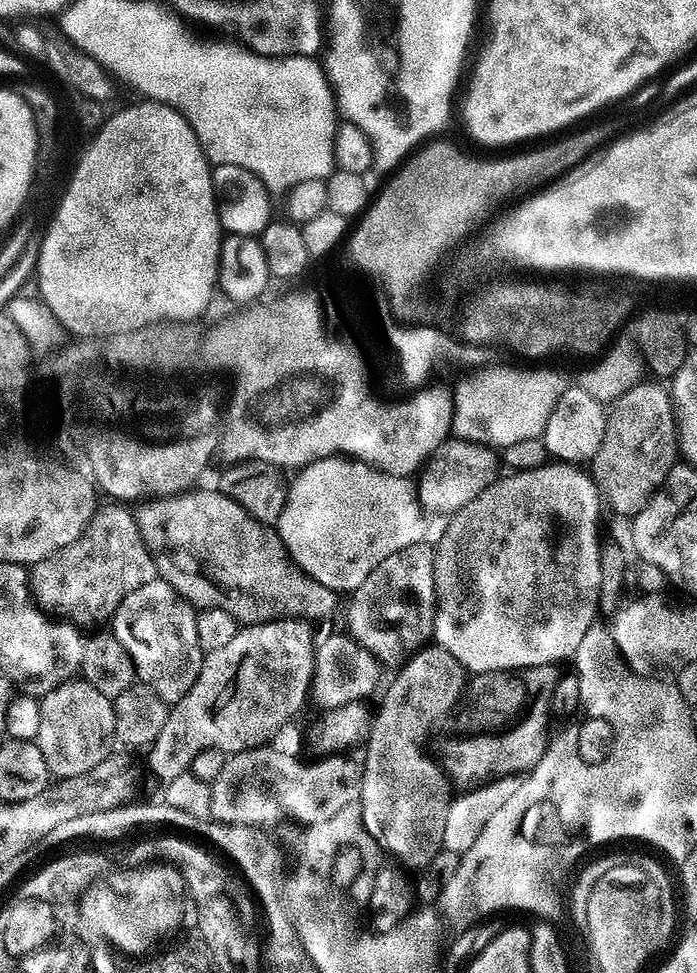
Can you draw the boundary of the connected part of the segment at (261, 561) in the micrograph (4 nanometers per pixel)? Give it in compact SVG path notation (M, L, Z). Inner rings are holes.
M214 489L210 492L196 492L197 490L189 490L181 493L179 496L169 498L160 498L155 502L143 503L140 509L135 509L136 525L142 534L144 541L152 555L156 557L156 566L159 575L172 587L181 598L188 601L193 608L199 610L202 608L226 610L237 623L247 626L249 624L264 624L267 621L287 620L287 619L307 619L307 620L328 620L340 608L343 600L341 593L334 591L328 586L323 586L317 580L310 578L308 575L298 568L288 556L288 552L284 549L279 533L273 527L265 526L257 522L253 516L249 515L242 506L238 506L233 499L224 493Z

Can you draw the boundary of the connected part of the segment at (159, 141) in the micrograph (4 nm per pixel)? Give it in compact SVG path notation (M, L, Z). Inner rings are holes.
M132 108L125 116L116 116L112 124L108 124L105 132L100 132L100 140L92 143L92 153L85 157L80 173L76 175L76 185L68 191L68 201L55 205L56 213L48 224L48 233L43 233L40 242L40 256L37 258L35 278L41 287L40 299L44 305L58 318L65 333L73 337L105 336L122 334L123 331L134 331L148 324L165 320L195 321L203 317L207 303L214 299L218 285L218 262L220 261L220 241L222 229L216 195L212 185L213 165L208 163L206 154L186 118L173 108Z

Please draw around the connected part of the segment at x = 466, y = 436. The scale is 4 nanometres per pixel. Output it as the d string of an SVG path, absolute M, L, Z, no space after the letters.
M489 367L489 372L485 376L480 376L460 387L454 392L454 407L452 410L452 430L451 435L457 440L469 440L474 444L485 444L493 450L501 450L500 448L508 448L511 444L524 444L527 440L539 441L546 430L546 422L550 422L550 414L554 410L554 406L558 402L558 398L564 393L566 381L556 372L551 372L548 368L494 368Z

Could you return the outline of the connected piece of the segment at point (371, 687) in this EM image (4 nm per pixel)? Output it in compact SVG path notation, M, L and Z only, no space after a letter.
M349 633L332 634L319 641L315 654L315 676L310 693L313 703L331 710L344 705L361 703L366 697L381 689L384 666L368 647Z

